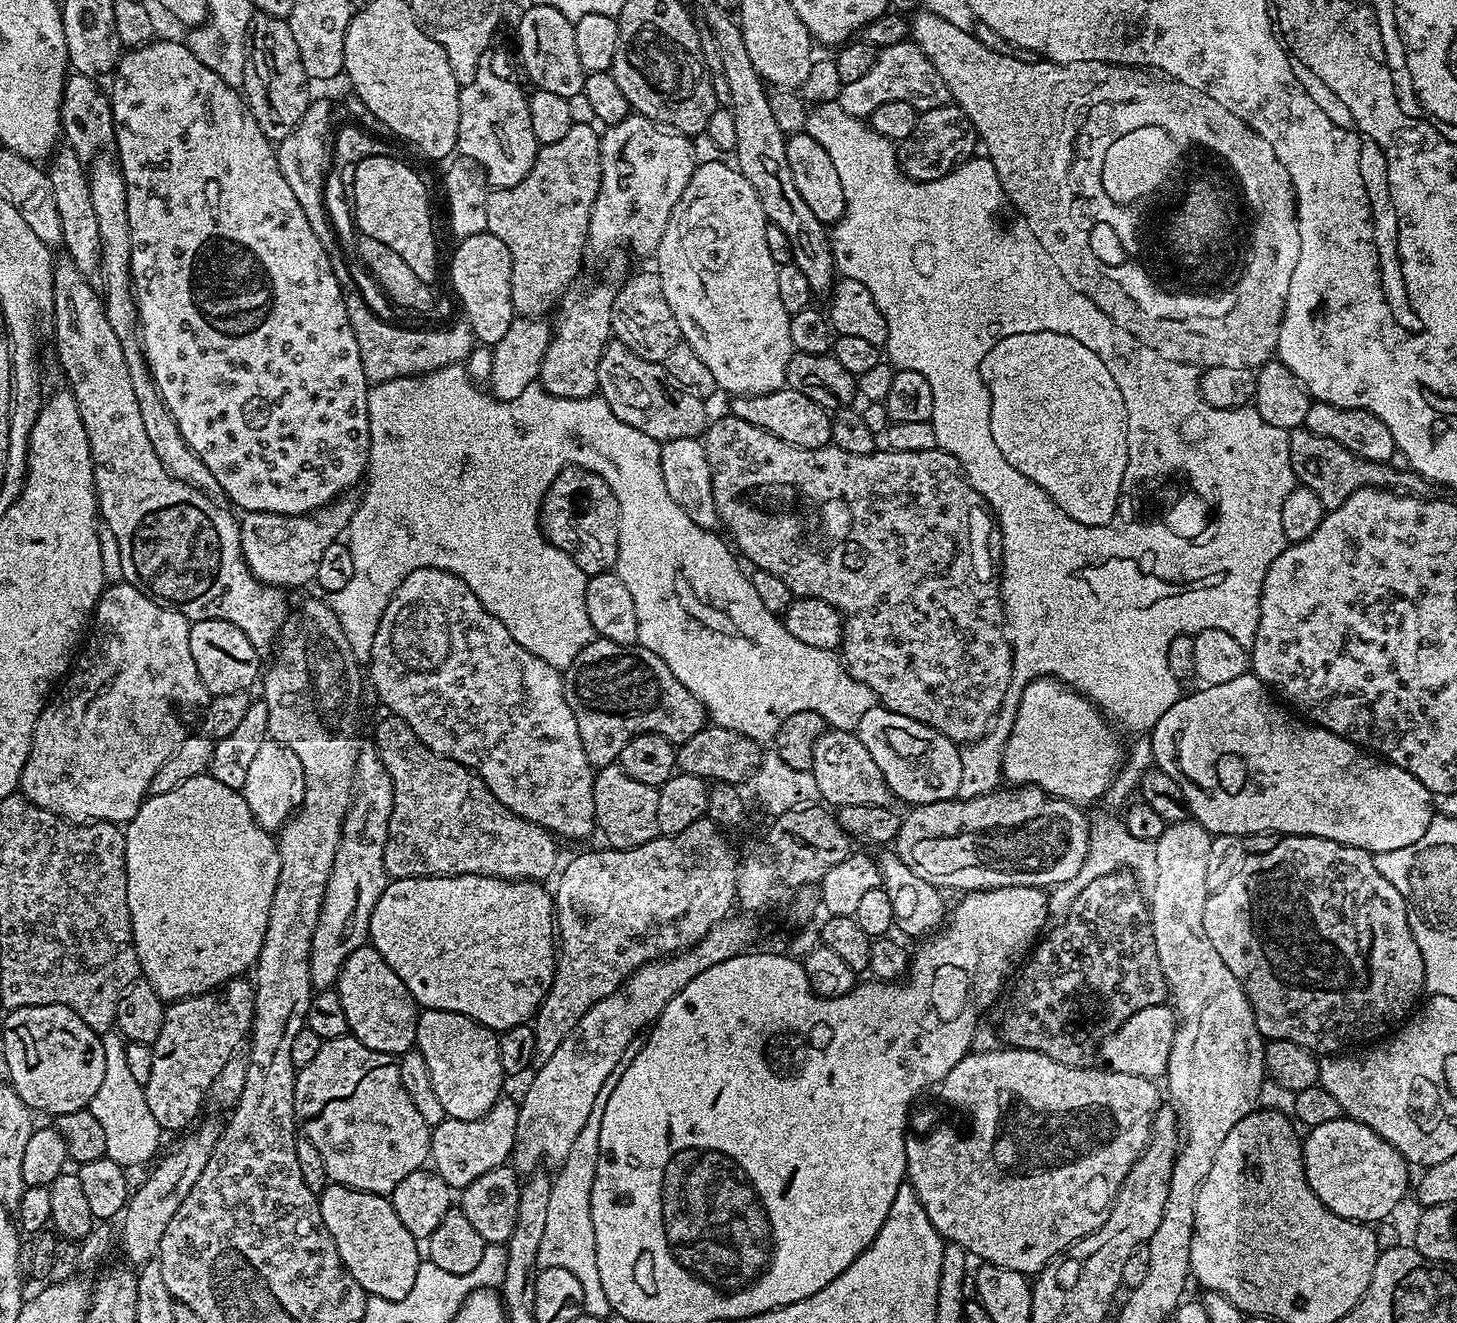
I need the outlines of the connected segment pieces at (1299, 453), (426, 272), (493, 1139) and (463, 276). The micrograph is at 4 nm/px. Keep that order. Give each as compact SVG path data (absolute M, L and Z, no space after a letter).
M1303 426L1288 432L1290 442L1290 462L1297 481L1303 487L1314 490L1326 510L1342 506L1350 494L1360 488L1378 488L1391 485L1392 464L1367 460L1342 446L1334 438L1314 434Z
M395 155L391 156L371 156L370 158L362 158L362 162L358 162L351 169L350 177L352 176L352 208L356 211L354 214L354 224L364 224L364 229L367 232L372 232L373 238L384 240L391 248L396 248L396 253L403 256L403 261L407 271L411 273L417 280L420 279L422 283L428 283L436 274L436 238L432 235L432 204L428 201L428 188L424 185L424 180L411 168L408 164L403 164L402 161L396 160Z
M508 1094L501 1095L496 1104L482 1118L473 1120L450 1120L445 1118L442 1123L432 1128L432 1154L430 1164L434 1171L447 1182L453 1190L463 1190L470 1186L482 1174L490 1174L490 1170L505 1167L512 1155L512 1148L516 1144L516 1131L518 1130L519 1103L511 1100Z
M490 231L474 234L457 243L456 253L452 256L452 288L464 307L466 323L472 335L481 345L494 346L502 342L510 322L514 318L510 298L510 250L502 243L502 238L494 238Z

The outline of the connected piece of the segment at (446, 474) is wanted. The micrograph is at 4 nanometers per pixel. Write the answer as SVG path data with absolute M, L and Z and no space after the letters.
M451 364L433 372L425 372L422 376L403 376L397 380L388 380L384 384L374 384L368 390L368 421L370 422L370 450L368 451L368 466L366 469L366 483L363 485L364 497L358 500L358 507L349 522L346 531L346 543L350 554L354 554L354 578L346 586L346 590L338 590L327 597L327 604L334 610L338 622L342 622L342 630L346 634L346 642L350 642L350 650L354 650L357 658L368 658L372 655L372 639L378 630L378 622L390 602L390 598L398 590L398 586L406 578L406 574L414 574L414 570L423 568L441 568L452 572L462 578L473 590L475 596L482 602L488 612L503 622L510 630L514 640L519 645L526 646L530 654L542 658L542 662L550 662L550 666L566 669L574 658L578 658L580 649L586 647L594 638L590 626L590 614L586 614L586 586L588 575L580 569L566 554L557 548L547 547L545 551L540 537L539 514L540 504L544 500L546 490L550 486L554 475L555 466L575 466L585 468L598 474L610 486L614 498L618 498L620 511L620 533L618 534L618 550L614 571L622 578L626 590L630 590L630 598L634 598L634 614L638 614L638 644L639 647L650 650L670 666L670 674L686 686L698 702L702 702L705 713L710 717L711 723L720 724L730 730L738 730L738 734L746 734L748 738L764 742L770 734L776 733L790 714L798 714L802 710L810 710L824 719L829 729L838 732L855 732L858 722L862 722L862 714L866 710L877 707L876 695L862 682L849 679L848 700L844 697L844 688L840 685L840 672L842 676L842 660L833 650L818 650L818 646L806 646L806 642L798 642L794 634L784 628L784 621L768 609L766 601L760 597L758 589L752 585L752 580L740 569L741 561L737 553L730 547L729 541L723 535L715 536L715 531L699 528L696 523L670 498L670 490L666 490L666 482L662 482L662 466L660 465L660 444L650 434L642 434L642 430L634 430L626 422L622 422L610 410L604 397L597 394L567 400L558 398L545 392L539 386L528 389L523 402L511 400L498 400L487 391L481 390L473 380L468 377L464 364Z

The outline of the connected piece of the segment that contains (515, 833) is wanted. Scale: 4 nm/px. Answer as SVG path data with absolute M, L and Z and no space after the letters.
M388 714L385 720L376 728L376 737L374 743L378 754L382 758L382 766L386 766L386 774L390 774L390 782L394 786L394 806L390 814L388 823L388 841L384 851L384 865L392 880L401 880L402 878L418 878L419 876L465 876L466 874L478 874L479 876L496 876L499 880L534 880L537 882L547 881L547 876L556 868L556 844L553 833L547 828L540 828L534 822L514 814L493 794L481 776L471 772L468 768L463 768L458 762L447 760L445 756L434 754L426 747L420 739L410 730L410 726L402 718Z

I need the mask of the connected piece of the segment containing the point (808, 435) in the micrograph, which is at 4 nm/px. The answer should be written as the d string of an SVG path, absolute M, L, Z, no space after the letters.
M785 386L761 396L732 396L730 402L731 415L774 434L782 442L799 448L827 448L832 444L833 417L829 409L818 406L818 402L810 402L810 398L798 390Z

